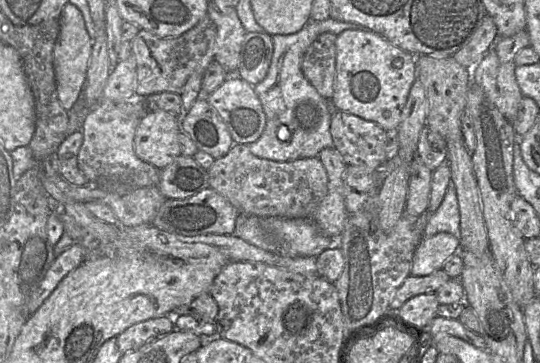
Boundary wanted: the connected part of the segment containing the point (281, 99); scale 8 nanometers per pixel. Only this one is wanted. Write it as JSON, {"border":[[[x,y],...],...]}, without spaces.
{"border":[[[332,18],[323,21],[311,19],[296,33],[271,35],[274,48],[271,64],[265,78],[254,86],[266,115],[266,125],[260,138],[247,144],[254,155],[274,161],[290,161],[318,157],[322,149],[333,146],[330,126],[334,112],[329,100],[320,95],[304,76],[301,62],[308,47],[320,34],[331,32],[338,35],[347,29],[366,28]]]}

